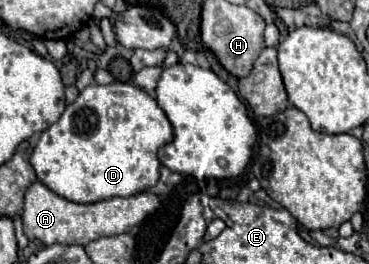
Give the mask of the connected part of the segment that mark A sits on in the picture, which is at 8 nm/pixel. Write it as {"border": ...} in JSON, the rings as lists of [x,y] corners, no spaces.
{"border":[[[34,182],[24,198],[24,234],[28,240],[38,240],[44,246],[50,244],[80,244],[86,246],[96,238],[124,234],[134,226],[140,226],[150,214],[160,208],[160,198],[152,192],[140,192],[128,198],[108,198],[92,204],[78,204],[70,202],[58,194],[54,194],[42,182]]]}

